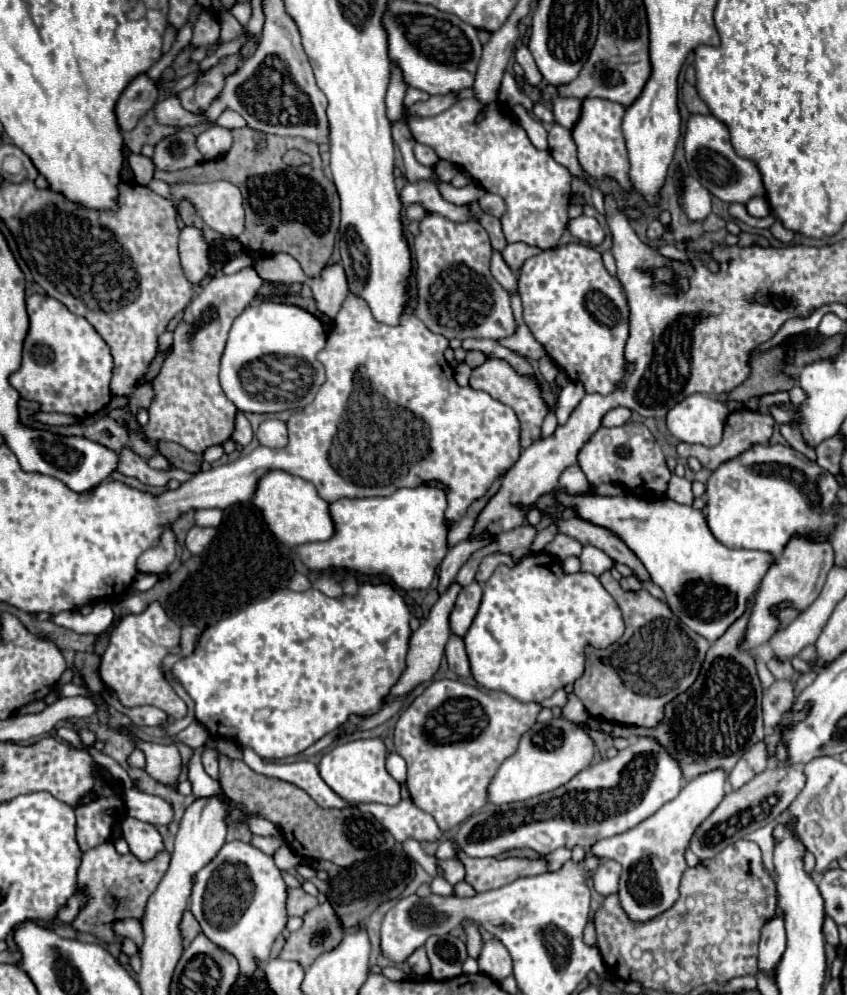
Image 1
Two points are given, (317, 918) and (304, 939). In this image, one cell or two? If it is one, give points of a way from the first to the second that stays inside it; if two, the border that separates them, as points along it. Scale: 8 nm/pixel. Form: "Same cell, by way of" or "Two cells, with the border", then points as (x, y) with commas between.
Same cell, by way of (313, 928)

